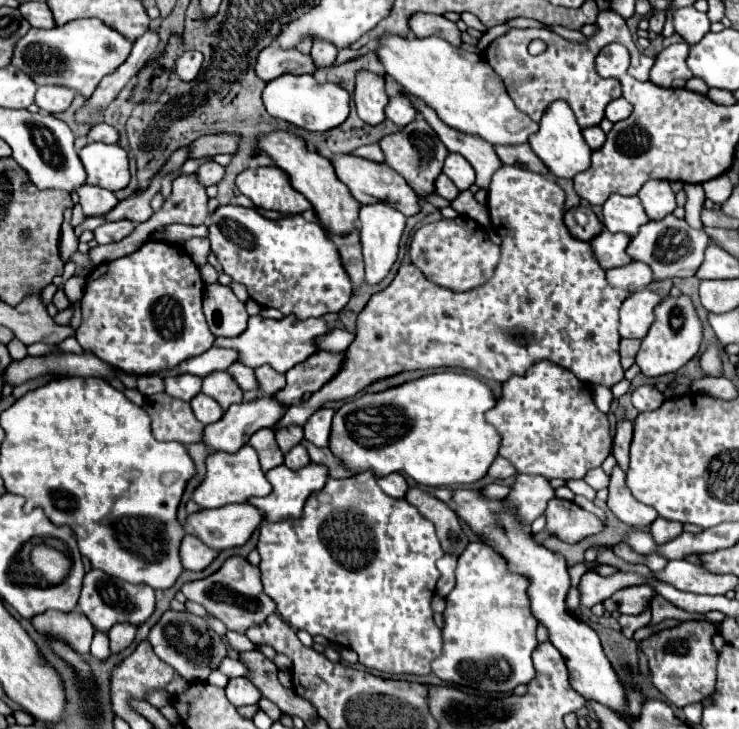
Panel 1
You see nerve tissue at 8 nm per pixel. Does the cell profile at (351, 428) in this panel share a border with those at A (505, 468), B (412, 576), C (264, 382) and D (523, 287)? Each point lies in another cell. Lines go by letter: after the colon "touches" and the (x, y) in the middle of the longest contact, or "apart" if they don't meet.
A: touches (491, 464)
B: touches (367, 470)
C: apart
D: touches (469, 372)

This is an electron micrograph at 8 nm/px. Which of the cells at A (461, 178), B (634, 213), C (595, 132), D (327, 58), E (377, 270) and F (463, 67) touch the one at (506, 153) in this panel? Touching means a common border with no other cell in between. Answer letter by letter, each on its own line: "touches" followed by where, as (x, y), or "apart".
A: apart
B: apart
C: touches (539, 158)
D: apart
E: apart
F: touches (511, 145)

